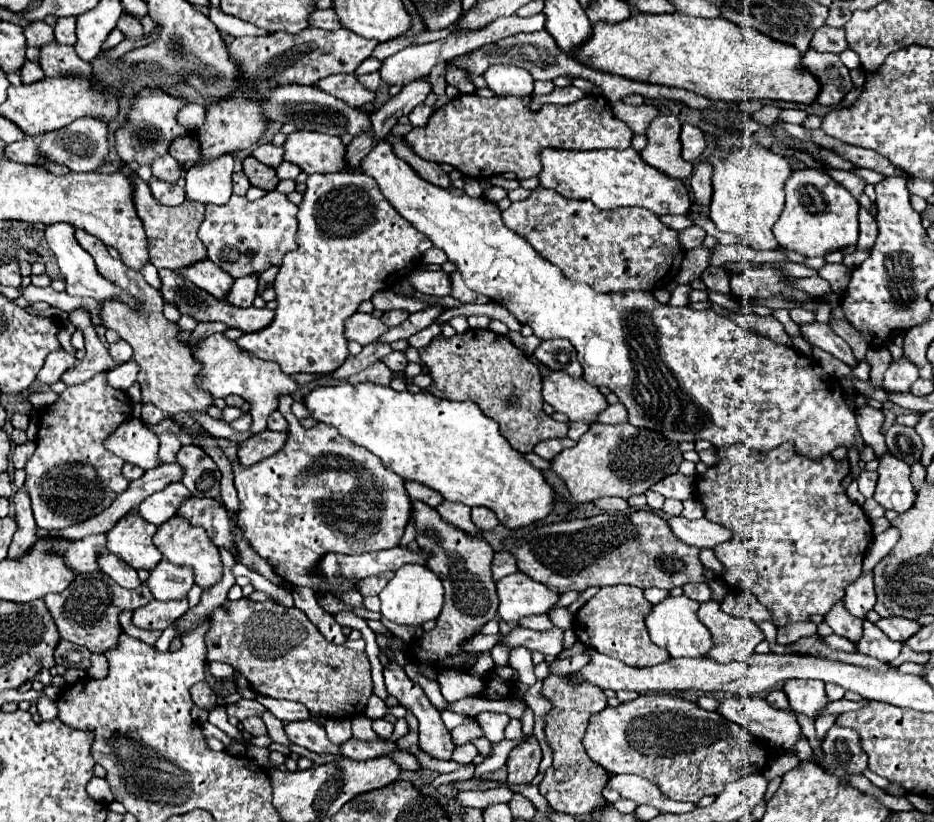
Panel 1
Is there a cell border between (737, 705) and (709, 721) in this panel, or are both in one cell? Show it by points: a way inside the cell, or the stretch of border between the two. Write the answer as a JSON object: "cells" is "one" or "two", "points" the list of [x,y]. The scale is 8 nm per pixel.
{"cells":"two","points":[[718,711],[718,714],[724,716],[726,720],[741,724],[744,728],[749,729],[751,735],[760,739],[765,745],[777,749],[778,752]]}

